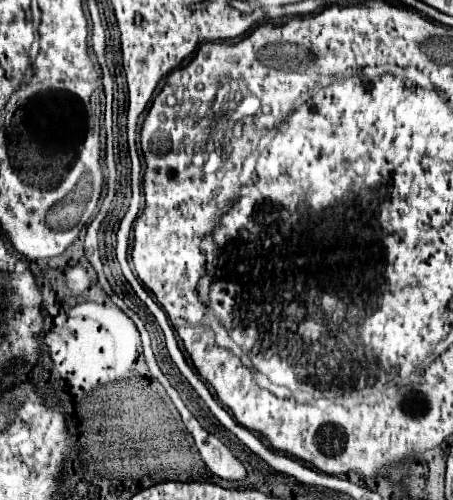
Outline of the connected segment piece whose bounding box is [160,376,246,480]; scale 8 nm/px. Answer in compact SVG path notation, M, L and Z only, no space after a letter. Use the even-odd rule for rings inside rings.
M166 376L160 378L162 386L166 388L168 396L172 398L174 406L178 408L180 416L182 416L182 422L184 426L188 428L188 432L194 436L194 442L196 442L196 448L202 456L202 460L206 462L206 466L210 468L212 474L220 476L220 478L226 478L226 480L242 480L246 476L246 470L242 466L242 462L238 458L234 458L234 454L212 434L208 434L200 422L192 416L192 412L186 408L186 404L182 402L180 394L174 390L174 386L170 384L170 380Z

